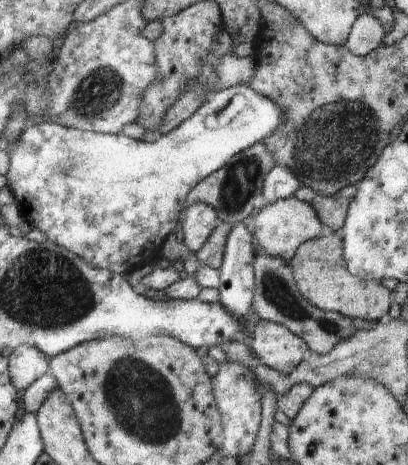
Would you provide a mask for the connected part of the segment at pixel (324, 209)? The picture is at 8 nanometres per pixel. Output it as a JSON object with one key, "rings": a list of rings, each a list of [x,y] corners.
{"rings":[[[350,185],[339,190],[338,193],[331,197],[318,194],[306,197],[315,207],[325,228],[327,230],[338,230],[338,228],[343,228],[346,224],[348,207],[357,192],[357,188]]]}

